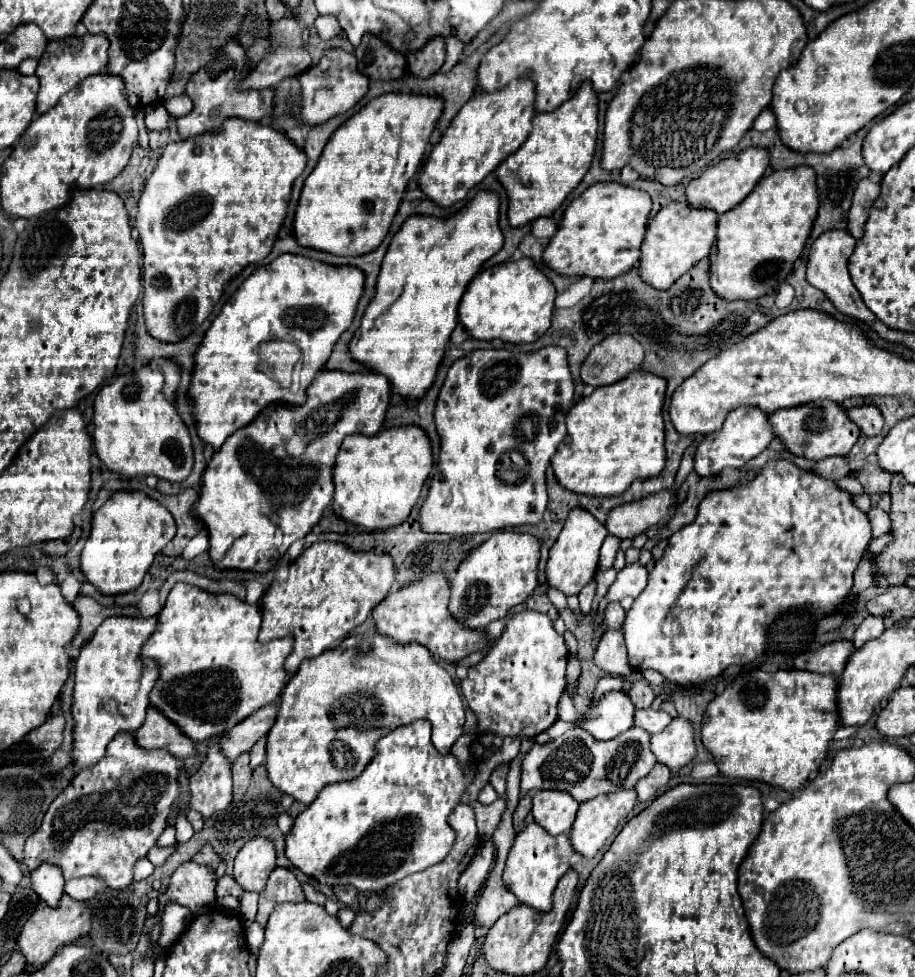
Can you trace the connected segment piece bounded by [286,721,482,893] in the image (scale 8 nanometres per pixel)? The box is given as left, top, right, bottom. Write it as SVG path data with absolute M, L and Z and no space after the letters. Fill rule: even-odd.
M414 721L394 729L376 741L376 755L360 777L326 785L316 801L294 819L292 831L286 835L286 857L292 865L330 887L352 885L364 893L378 893L412 873L440 863L456 841L456 831L446 819L462 803L482 759L470 757L466 765L460 765L452 753L440 755L430 735L432 725L428 721Z

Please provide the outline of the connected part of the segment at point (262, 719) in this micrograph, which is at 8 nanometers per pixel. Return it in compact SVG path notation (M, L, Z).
M278 703L266 705L264 709L252 713L252 717L246 717L234 729L228 729L228 733L224 733L224 741L222 741L224 755L228 755L228 759L234 761L240 753L250 751L258 739L266 737L266 733L270 731L270 727L274 725L274 721L278 717L278 709L280 709Z

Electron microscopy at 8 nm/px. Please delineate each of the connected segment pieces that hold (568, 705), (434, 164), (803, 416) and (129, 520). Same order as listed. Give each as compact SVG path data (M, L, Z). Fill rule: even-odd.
M562 693L560 701L558 701L558 717L560 717L562 721L582 721L582 719L584 719L584 713L574 711L572 699L570 699L566 693Z
M530 77L514 79L506 87L494 93L486 93L486 91L476 93L458 111L458 115L452 119L452 123L444 131L440 143L434 145L432 153L428 155L428 161L424 165L424 175L420 175L420 189L442 207L462 201L474 185L478 185L490 171L496 169L496 165L500 165L500 161L504 161L504 157L508 157L508 153L514 153L526 141L528 133L532 131L532 117L536 115L534 99L536 99L536 85Z
M828 399L812 401L808 405L778 409L776 413L770 415L770 421L772 421L774 433L786 443L790 453L794 453L798 457L814 459L814 461L820 461L830 455L850 453L850 449L854 447L854 443L860 437L860 429L852 423L846 409L834 401L828 401Z
M116 491L92 517L92 533L82 549L82 573L104 595L134 591L156 553L176 535L172 513L142 491Z

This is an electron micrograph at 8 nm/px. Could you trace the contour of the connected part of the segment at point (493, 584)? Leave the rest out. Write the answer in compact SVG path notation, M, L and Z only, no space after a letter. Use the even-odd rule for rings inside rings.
M494 533L488 541L474 547L460 563L452 585L450 613L470 629L486 629L492 621L502 619L508 609L524 603L538 585L540 541L528 533Z

